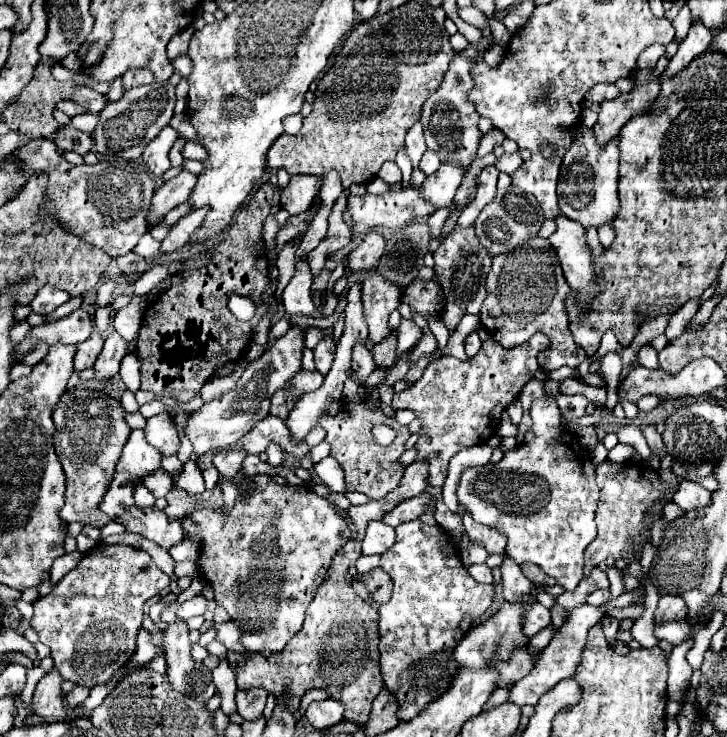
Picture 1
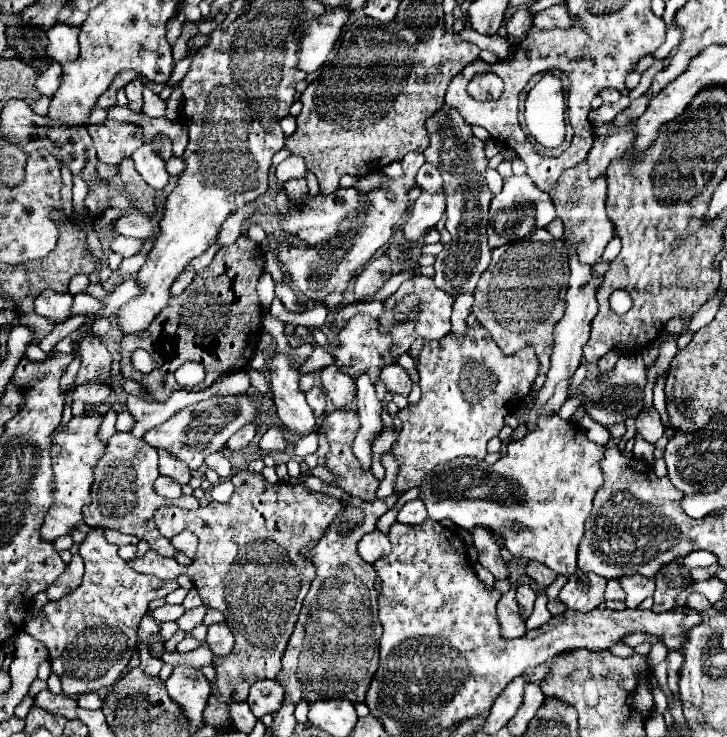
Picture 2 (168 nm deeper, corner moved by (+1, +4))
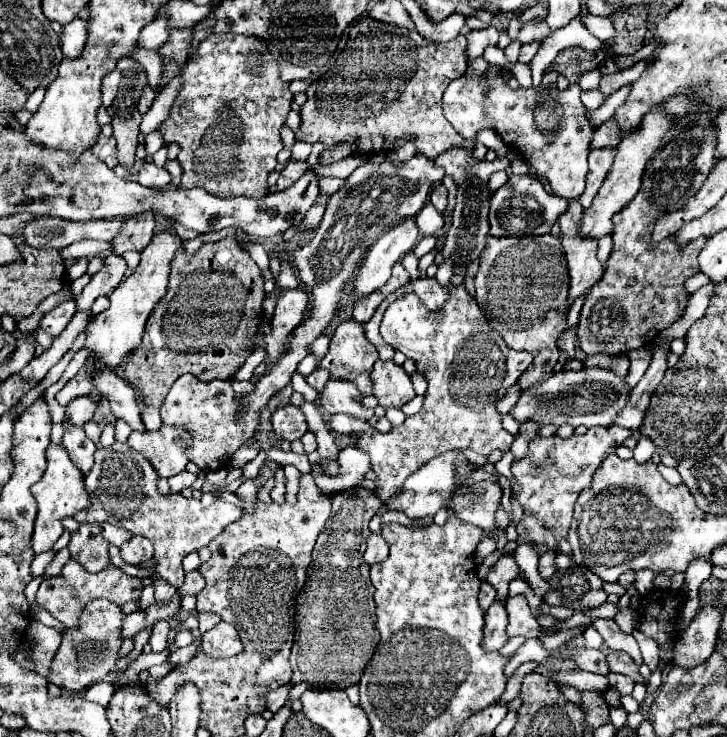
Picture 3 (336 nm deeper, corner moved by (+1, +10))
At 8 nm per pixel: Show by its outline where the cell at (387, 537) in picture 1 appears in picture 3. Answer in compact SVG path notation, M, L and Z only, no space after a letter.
M370 534L368 536L368 542L366 542L366 552L364 552L364 560L368 564L374 564L374 562L382 562L388 554L388 544L386 540L382 538L382 534Z

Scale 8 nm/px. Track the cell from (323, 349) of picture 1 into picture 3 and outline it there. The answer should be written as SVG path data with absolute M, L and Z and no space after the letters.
M330 376L330 380L326 382L326 386L322 390L320 404L330 414L346 412L346 414L352 414L356 418L370 420L374 416L374 410L362 406L362 398L364 396L354 382Z

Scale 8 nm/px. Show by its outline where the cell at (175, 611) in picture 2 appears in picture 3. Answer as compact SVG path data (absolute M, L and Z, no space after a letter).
M136 610L136 612L128 614L124 618L124 634L126 634L126 638L134 636L140 630L144 630L144 626L146 626L146 610Z

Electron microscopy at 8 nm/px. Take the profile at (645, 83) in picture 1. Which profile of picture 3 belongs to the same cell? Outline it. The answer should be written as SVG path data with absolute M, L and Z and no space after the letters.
M598 148L588 154L590 170L586 176L586 190L580 196L580 204L584 208L590 208L592 198L598 194L598 188L602 186L606 174L610 172L610 166L614 164L614 154L616 154L616 148Z

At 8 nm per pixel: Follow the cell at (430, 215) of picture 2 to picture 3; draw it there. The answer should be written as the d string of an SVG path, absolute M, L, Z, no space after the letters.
M413 218L400 222L398 226L382 234L382 238L378 238L368 250L366 260L362 262L360 272L354 278L354 300L384 286L390 278L392 266L412 250L412 246L418 242L418 236L420 230Z

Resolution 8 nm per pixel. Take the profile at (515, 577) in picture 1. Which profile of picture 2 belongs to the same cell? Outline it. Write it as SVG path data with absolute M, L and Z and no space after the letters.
M518 586L516 588L516 598L518 598L518 606L522 612L522 620L528 620L528 616L532 614L532 606L536 600L536 592L530 586Z

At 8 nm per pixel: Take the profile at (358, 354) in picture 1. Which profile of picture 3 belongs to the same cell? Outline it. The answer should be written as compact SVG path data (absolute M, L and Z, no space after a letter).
M350 444L348 448L340 450L340 474L336 478L316 474L316 486L322 490L322 494L330 496L334 494L334 490L356 488L370 470L370 456L366 454L366 450Z

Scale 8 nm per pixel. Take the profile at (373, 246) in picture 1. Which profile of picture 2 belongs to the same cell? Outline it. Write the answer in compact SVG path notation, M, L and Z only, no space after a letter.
M382 254L380 258L374 258L368 262L368 266L364 266L362 274L356 276L354 282L354 304L366 302L368 298L376 296L376 292L384 286L386 280L390 280L392 276L392 264L390 258L386 254Z

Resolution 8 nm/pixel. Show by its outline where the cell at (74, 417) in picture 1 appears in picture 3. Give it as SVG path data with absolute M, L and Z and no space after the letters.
M50 444L48 446L48 468L46 468L42 480L32 486L32 494L38 502L38 516L36 516L34 536L32 536L32 548L36 550L36 554L40 554L40 552L50 550L54 546L54 542L62 536L64 526L60 520L64 516L74 516L78 510L84 510L90 506L90 496L84 490L82 470L74 466L64 444Z

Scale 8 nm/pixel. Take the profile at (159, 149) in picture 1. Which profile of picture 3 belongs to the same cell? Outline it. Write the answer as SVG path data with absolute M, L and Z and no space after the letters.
M144 162L138 172L138 182L142 186L162 190L170 184L170 174L164 168L158 168L154 162Z

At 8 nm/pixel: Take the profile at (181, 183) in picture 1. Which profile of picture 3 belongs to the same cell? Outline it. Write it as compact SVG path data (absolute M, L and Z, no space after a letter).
M38 216L24 228L26 244L38 248L64 248L76 240L112 240L122 228L122 220L102 220L102 222L72 222L52 216Z

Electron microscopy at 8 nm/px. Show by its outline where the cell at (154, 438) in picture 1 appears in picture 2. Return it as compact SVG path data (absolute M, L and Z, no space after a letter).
M158 450L158 454L160 454L160 474L166 476L166 478L170 478L170 480L174 480L174 482L178 482L180 486L186 486L190 482L190 478L192 478L192 474L186 468L186 464L182 464L180 460L176 460L168 452Z

